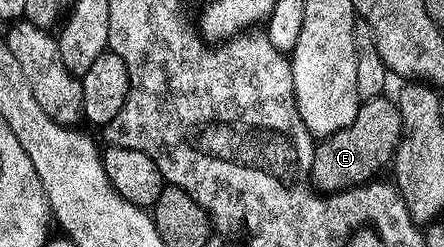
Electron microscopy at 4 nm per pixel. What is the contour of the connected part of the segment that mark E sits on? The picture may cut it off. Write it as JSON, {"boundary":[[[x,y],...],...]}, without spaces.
{"boundary":[[[382,95],[362,102],[355,119],[347,128],[341,128],[316,144],[311,173],[314,186],[320,192],[330,193],[366,184],[378,174],[375,173],[379,169],[377,159],[389,161],[394,158],[403,134],[403,119],[394,100],[387,100]]]}

